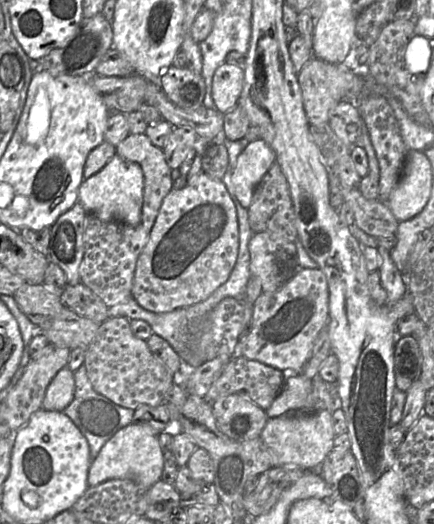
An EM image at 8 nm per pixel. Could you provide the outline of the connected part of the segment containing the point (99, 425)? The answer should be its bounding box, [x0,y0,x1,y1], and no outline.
[63,365,135,460]

